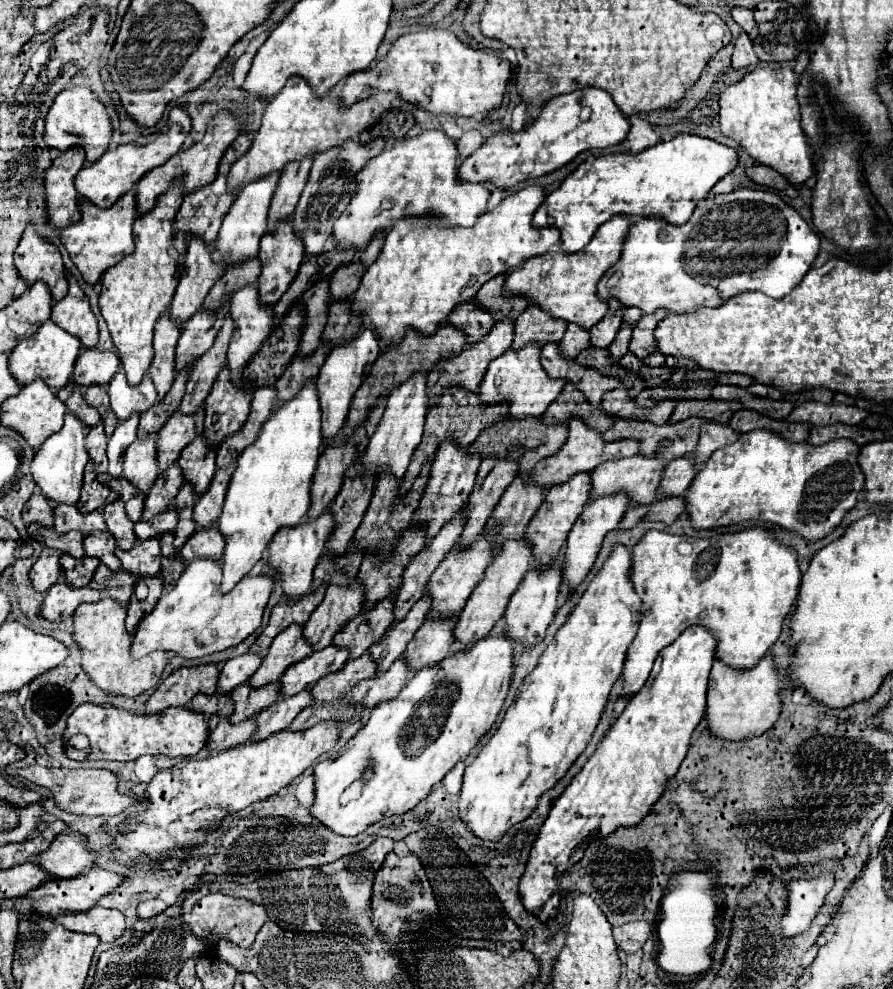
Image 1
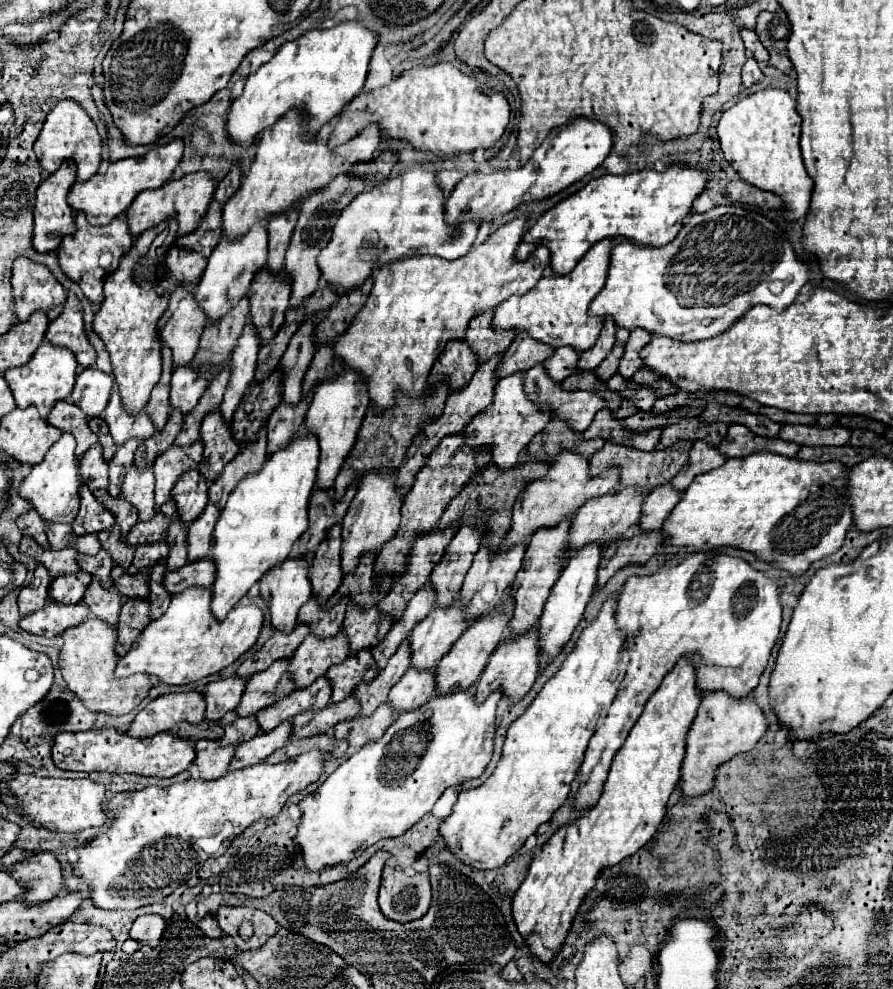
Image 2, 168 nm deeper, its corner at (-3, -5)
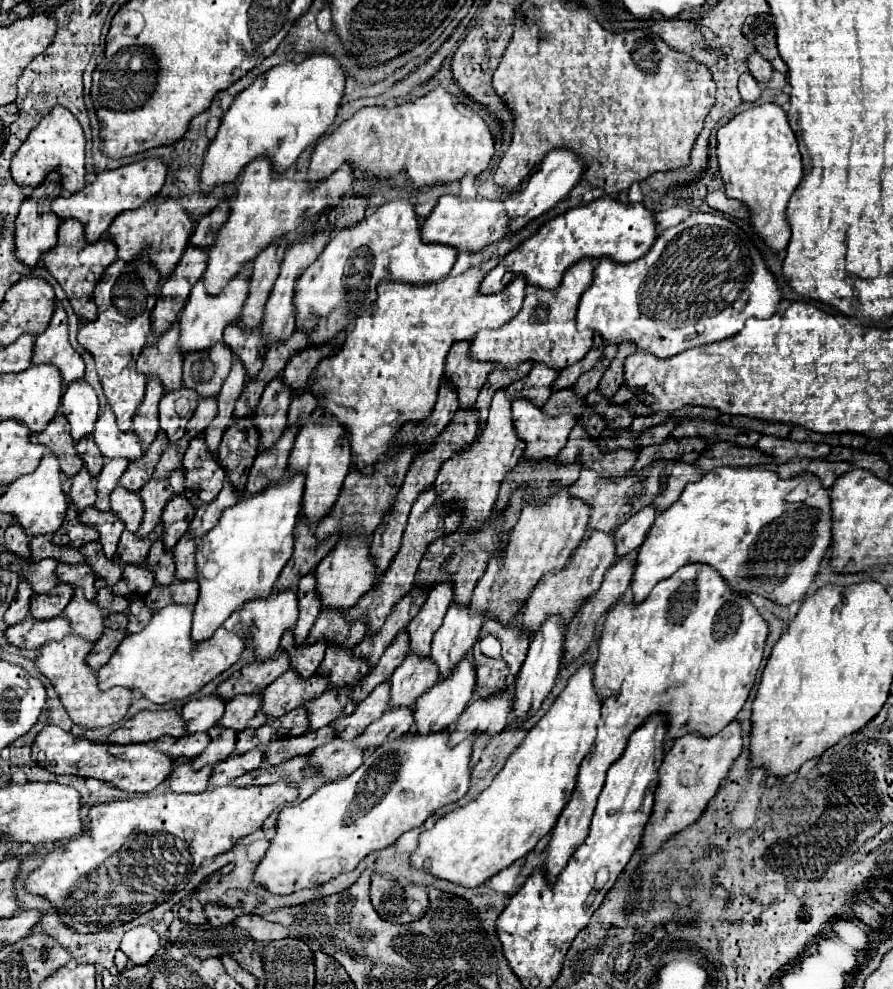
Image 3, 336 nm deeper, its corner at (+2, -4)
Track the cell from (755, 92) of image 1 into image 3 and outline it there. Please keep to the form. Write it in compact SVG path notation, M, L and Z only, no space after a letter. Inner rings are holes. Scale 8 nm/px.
M774 102L754 104L718 128L716 142L726 194L748 204L754 230L772 250L784 250L790 240L790 222L786 216L788 200L804 176L798 142L784 108Z

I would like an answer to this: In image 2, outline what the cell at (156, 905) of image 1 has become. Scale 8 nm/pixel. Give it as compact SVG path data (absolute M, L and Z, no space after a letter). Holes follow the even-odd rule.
M143 915L137 917L133 927L129 929L129 937L149 947L157 947L165 931L165 921L159 915Z

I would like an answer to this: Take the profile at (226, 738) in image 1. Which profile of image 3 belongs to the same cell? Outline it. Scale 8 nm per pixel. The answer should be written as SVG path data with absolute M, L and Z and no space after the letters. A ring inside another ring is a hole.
M192 760L174 762L174 770L170 774L168 788L172 792L204 792L208 790L208 782L212 776L212 766L194 770Z

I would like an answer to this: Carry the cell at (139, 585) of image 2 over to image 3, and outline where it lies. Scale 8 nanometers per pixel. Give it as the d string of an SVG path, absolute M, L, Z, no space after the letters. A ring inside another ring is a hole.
M98 578L94 586L96 586L96 590L98 590L96 600L98 600L100 608L102 608L106 614L112 614L112 612L128 612L130 600L128 600L126 596L116 596L116 594L112 592L112 588L110 588L102 578Z

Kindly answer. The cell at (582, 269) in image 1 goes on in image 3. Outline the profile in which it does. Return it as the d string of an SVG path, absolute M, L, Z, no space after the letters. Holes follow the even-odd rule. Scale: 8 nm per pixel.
M584 258L572 264L564 274L562 282L554 290L542 290L538 286L526 288L526 298L520 312L508 320L508 324L496 330L478 332L472 340L472 358L476 360L494 360L504 366L516 366L522 360L544 362L550 368L566 368L576 364L590 348L592 348L592 330L578 330L576 328L576 310L580 296L590 288L594 280L594 260Z

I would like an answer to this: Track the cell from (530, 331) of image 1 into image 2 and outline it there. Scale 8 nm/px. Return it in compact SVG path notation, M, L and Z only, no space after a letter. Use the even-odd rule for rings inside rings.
M517 333L511 347L503 353L501 365L497 365L495 377L507 377L511 373L529 371L533 365L543 363L547 357L551 357L553 351L549 345L541 345L541 341L533 341L527 333Z

